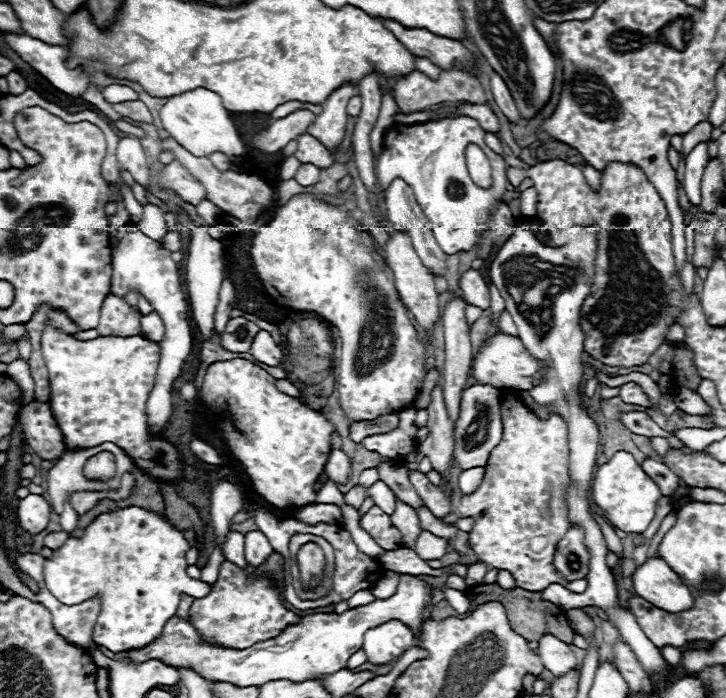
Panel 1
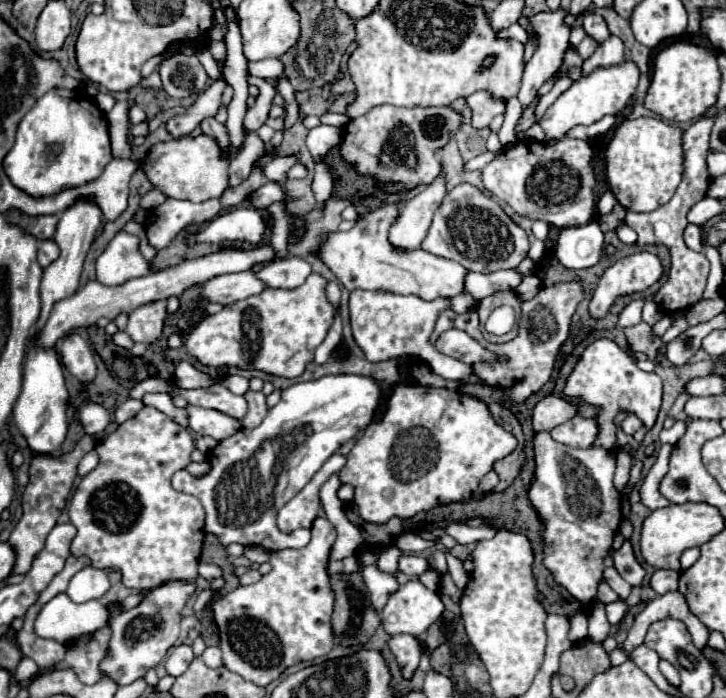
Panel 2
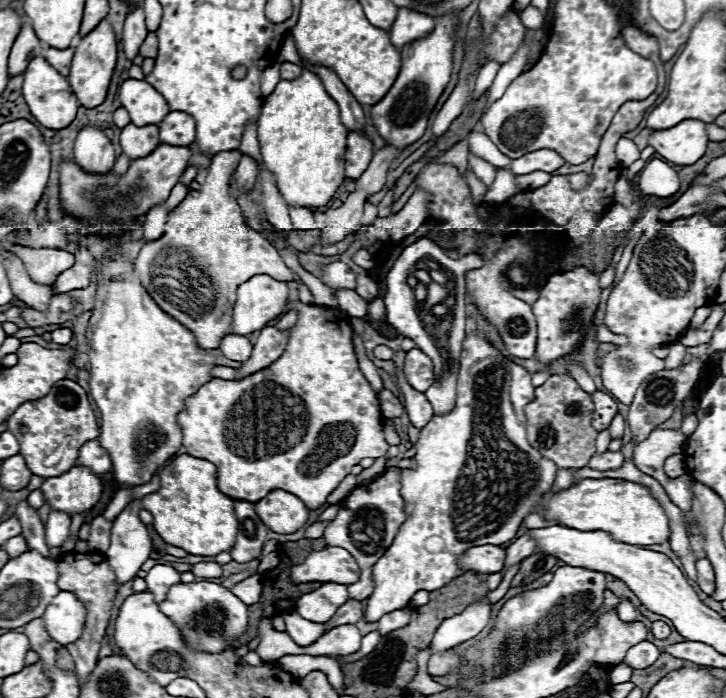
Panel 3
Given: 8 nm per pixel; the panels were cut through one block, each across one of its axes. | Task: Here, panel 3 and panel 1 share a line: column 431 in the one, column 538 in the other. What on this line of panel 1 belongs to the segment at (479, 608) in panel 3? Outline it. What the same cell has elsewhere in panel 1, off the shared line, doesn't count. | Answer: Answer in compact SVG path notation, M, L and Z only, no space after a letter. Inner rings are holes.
M546 634L538 642L538 654L542 658L544 668L550 670L554 676L564 676L564 672L570 672L578 666L578 658L570 650L570 646L550 634Z

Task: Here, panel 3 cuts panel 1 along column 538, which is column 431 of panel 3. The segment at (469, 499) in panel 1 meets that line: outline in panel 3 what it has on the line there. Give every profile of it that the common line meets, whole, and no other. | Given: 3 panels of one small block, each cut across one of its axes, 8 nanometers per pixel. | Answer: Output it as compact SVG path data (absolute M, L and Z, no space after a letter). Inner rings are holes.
M472 332L466 336L460 356L456 406L444 416L434 416L420 430L414 456L418 466L414 470L402 470L402 496L406 500L408 518L400 526L392 546L372 568L374 592L368 596L364 608L366 622L378 622L384 614L406 608L418 590L432 592L460 576L462 572L456 562L466 548L482 544L500 546L514 540L522 520L530 514L540 496L552 488L558 466L546 460L526 440L526 416L522 408L534 398L530 380L530 374L502 356L484 334ZM496 430L500 430L508 440L496 440Z

